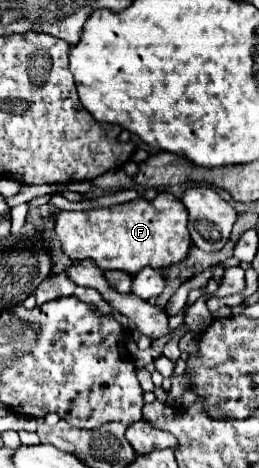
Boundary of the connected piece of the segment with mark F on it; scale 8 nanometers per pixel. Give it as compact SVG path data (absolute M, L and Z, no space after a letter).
M159 193L153 201L137 199L109 209L61 211L55 215L55 233L71 261L91 259L101 271L125 271L129 275L143 267L165 269L183 263L191 249L187 209L171 193Z

